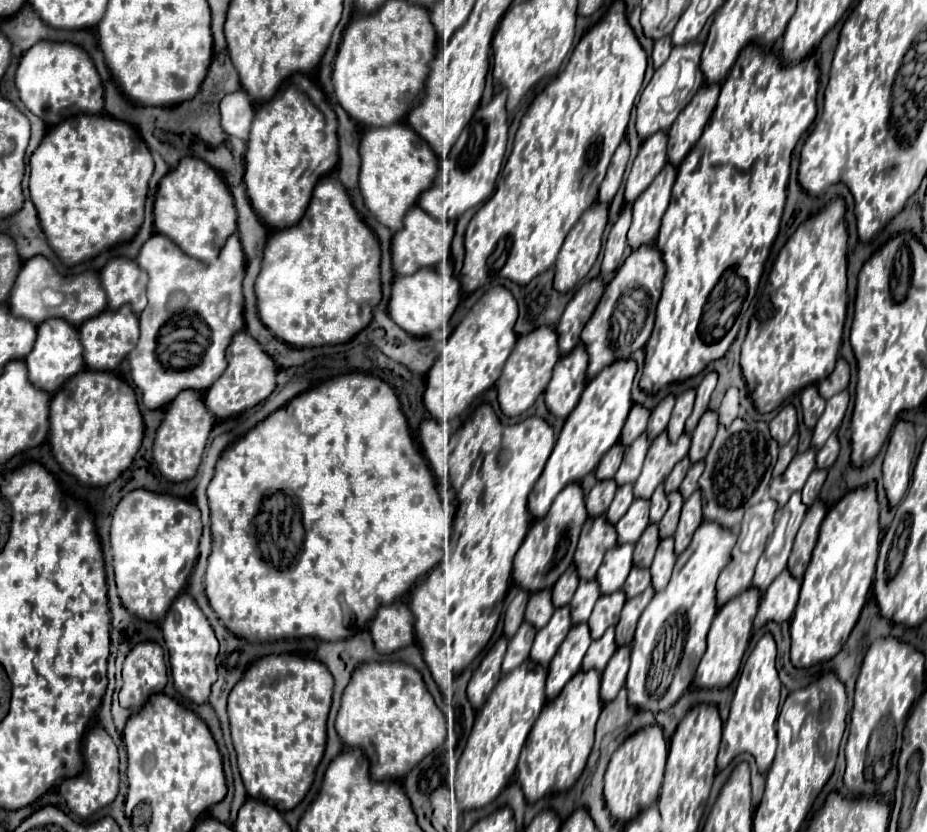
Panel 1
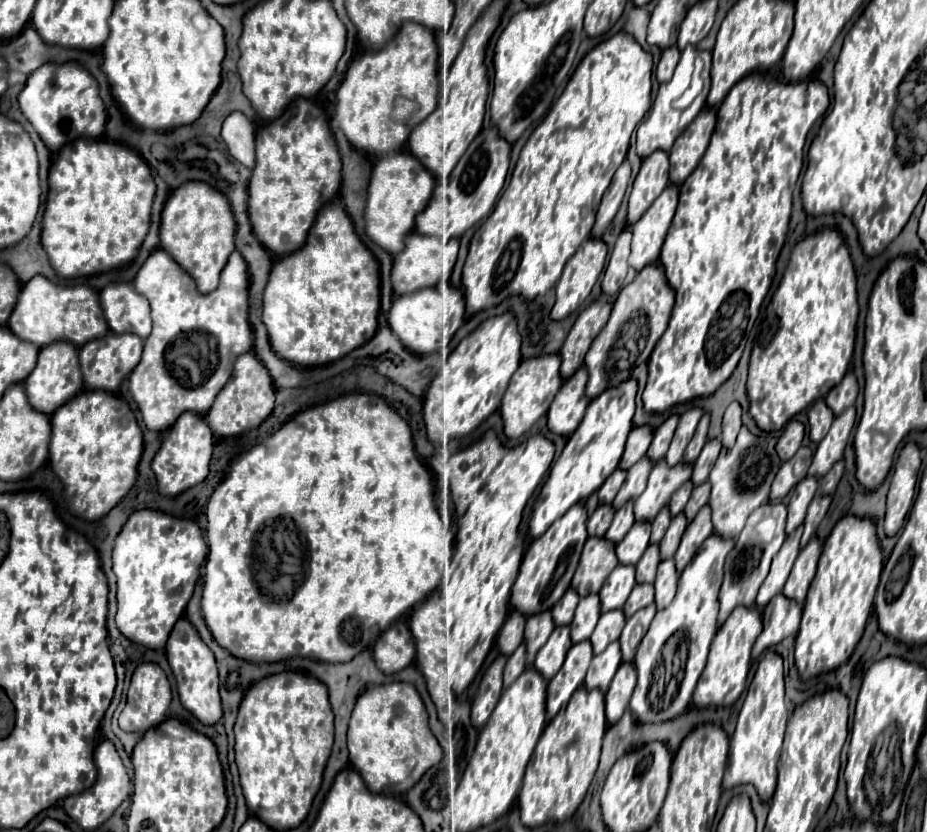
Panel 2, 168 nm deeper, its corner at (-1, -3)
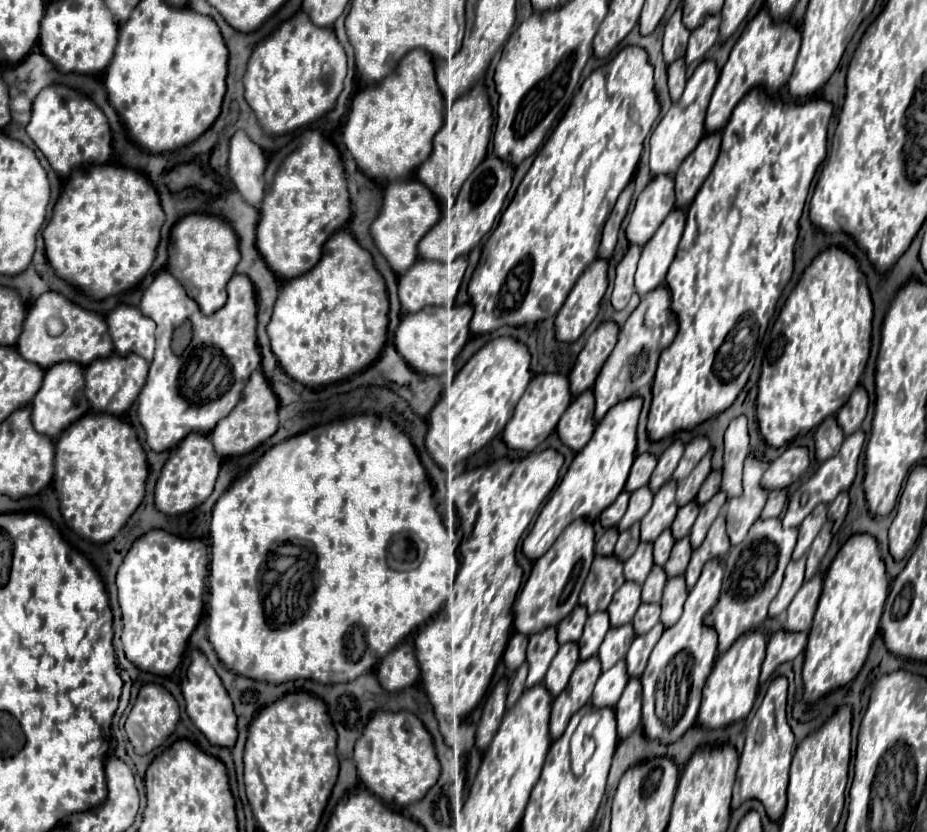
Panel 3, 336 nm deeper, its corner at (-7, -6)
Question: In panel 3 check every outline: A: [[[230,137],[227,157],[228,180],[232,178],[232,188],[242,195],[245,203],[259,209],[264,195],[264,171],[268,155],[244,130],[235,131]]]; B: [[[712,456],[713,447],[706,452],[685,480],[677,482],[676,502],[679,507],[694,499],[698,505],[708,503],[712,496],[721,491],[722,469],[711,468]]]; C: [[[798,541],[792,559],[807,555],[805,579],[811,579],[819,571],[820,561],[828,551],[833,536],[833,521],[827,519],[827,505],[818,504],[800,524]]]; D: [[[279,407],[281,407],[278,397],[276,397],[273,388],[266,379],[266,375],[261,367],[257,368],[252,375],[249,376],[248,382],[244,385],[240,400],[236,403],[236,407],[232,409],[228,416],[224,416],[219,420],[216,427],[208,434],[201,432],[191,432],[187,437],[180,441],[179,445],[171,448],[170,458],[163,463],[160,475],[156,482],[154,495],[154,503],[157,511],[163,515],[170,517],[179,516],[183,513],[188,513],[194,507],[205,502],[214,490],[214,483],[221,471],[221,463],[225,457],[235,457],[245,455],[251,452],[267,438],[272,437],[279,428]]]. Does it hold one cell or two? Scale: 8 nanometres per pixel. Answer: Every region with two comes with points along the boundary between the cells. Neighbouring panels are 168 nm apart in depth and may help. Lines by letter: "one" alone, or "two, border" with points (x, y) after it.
A: one
B: two, border (712, 468), (699, 486), (695, 499)
C: two, border (827, 519), (811, 541), (807, 554)
D: two, border (208, 434), (215, 452), (222, 459)

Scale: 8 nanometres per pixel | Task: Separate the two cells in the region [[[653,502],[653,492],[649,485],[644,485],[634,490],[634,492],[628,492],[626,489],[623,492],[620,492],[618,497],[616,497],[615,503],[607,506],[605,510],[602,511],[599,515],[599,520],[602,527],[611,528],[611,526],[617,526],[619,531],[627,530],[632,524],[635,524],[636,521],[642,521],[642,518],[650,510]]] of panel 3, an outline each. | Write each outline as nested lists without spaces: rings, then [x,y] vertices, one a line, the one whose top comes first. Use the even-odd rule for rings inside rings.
[[[644,485],[630,493],[630,499],[626,513],[617,525],[619,531],[627,530],[636,521],[642,521],[642,518],[650,510],[653,502],[653,492],[649,485]]]
[[[626,489],[623,492],[620,492],[618,497],[616,497],[615,503],[610,504],[607,506],[605,510],[602,511],[599,515],[599,520],[601,522],[602,527],[611,528],[611,526],[617,526],[620,522],[621,518],[623,518],[624,513],[626,513],[630,493]]]

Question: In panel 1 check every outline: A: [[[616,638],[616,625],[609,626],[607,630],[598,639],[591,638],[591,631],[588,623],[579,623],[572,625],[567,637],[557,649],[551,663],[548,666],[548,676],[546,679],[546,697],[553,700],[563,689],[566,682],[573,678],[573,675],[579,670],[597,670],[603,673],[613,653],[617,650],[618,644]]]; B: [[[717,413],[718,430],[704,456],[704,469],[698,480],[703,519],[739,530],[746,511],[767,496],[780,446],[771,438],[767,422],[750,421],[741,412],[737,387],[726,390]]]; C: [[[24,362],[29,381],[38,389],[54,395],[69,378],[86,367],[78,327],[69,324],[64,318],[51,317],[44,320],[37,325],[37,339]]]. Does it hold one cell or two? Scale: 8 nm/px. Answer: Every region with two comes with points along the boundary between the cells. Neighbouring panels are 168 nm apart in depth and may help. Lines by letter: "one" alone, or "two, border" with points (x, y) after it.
A: two, border (592, 639), (582, 657), (582, 668)
B: two, border (741, 413), (727, 426), (721, 423), (718, 424)
C: one

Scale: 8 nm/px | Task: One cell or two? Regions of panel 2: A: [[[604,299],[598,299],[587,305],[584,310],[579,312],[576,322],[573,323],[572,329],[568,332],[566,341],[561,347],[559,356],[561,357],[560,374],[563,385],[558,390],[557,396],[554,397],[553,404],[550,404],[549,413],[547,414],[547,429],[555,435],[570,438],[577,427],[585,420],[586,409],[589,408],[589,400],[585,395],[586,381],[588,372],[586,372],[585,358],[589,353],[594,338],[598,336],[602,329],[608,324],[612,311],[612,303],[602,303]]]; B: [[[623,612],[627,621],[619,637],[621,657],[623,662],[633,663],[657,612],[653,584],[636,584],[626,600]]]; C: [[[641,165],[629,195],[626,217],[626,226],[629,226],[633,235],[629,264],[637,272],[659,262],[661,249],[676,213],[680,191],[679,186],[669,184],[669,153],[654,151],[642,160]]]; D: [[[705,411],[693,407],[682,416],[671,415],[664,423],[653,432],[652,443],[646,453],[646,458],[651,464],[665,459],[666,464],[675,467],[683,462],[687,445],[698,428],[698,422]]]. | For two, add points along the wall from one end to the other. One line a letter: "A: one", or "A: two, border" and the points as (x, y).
A: two, border (584, 366), (573, 375), (563, 382)
B: two, border (654, 604), (650, 603), (640, 608), (627, 618)
C: two, border (668, 183), (638, 220), (629, 226)
D: two, border (679, 416), (669, 447), (664, 455), (665, 458)

